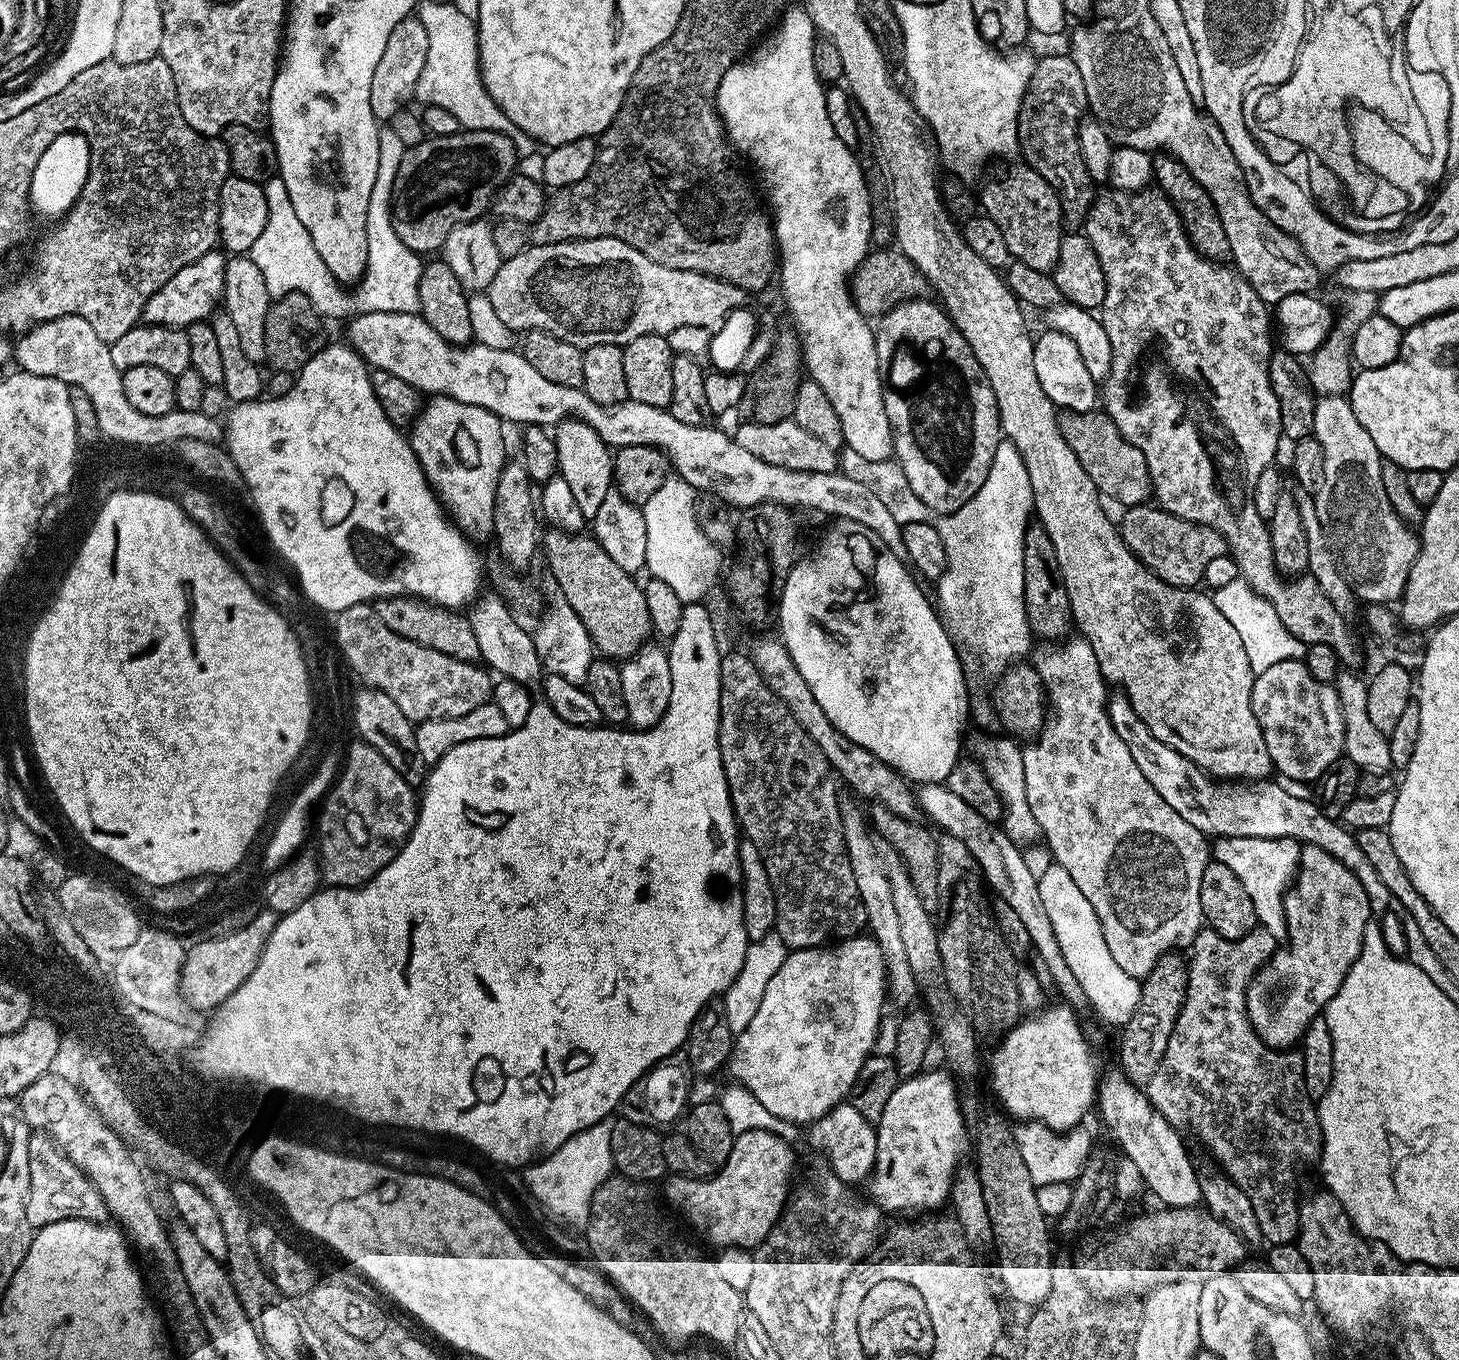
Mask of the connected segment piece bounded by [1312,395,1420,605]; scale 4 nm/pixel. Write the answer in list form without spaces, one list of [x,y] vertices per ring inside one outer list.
[[[1321,395],[1317,399],[1312,436],[1322,446],[1324,455],[1322,486],[1314,493],[1316,513],[1328,543],[1332,545],[1336,561],[1340,564],[1340,571],[1361,601],[1391,605],[1404,594],[1408,575],[1418,558],[1420,537],[1409,525],[1400,521],[1398,514],[1394,514],[1394,506],[1390,506],[1390,498],[1386,498],[1386,490],[1382,487],[1382,457],[1378,446],[1374,446],[1374,438],[1366,434],[1366,426],[1358,422],[1358,414],[1354,414],[1351,399],[1343,395]]]

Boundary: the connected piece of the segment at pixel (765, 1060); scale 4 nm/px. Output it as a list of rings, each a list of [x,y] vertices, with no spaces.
[[[857,934],[818,948],[789,951],[782,966],[778,966],[778,974],[770,978],[754,1018],[735,1037],[726,1072],[739,1087],[752,1092],[753,1101],[759,1107],[761,1104],[769,1117],[793,1126],[820,1120],[833,1106],[845,1103],[864,1060],[873,1051],[880,1018],[886,1012],[887,991],[887,966],[878,942],[871,935]]]

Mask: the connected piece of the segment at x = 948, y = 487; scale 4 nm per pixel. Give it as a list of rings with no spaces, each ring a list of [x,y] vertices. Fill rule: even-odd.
[[[929,300],[906,301],[881,316],[875,329],[876,353],[886,418],[890,418],[892,427],[894,459],[906,474],[910,490],[918,494],[929,513],[947,514],[966,506],[982,482],[986,482],[986,474],[1002,433],[996,395],[982,366],[978,366],[978,358],[974,358],[974,350],[970,350],[966,338],[954,326],[943,307],[936,302],[931,304]]]

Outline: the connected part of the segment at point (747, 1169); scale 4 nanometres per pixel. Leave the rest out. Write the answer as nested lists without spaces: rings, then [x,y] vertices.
[[[766,1130],[739,1133],[732,1141],[730,1158],[726,1158],[726,1162],[719,1165],[711,1175],[707,1178],[673,1175],[672,1181],[664,1188],[664,1196],[676,1208],[700,1208],[700,1224],[710,1243],[730,1248],[755,1249],[770,1234],[789,1199],[790,1185],[793,1183],[792,1167],[796,1164],[792,1146],[789,1141]]]

